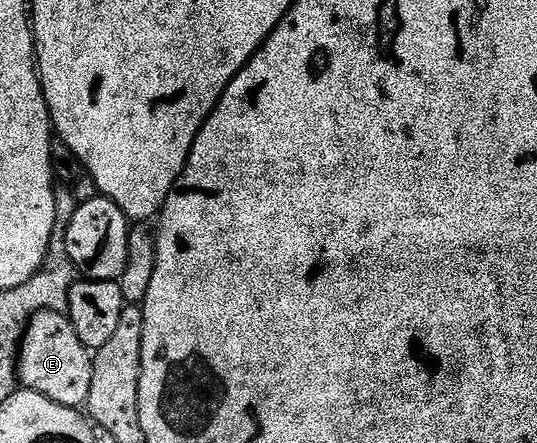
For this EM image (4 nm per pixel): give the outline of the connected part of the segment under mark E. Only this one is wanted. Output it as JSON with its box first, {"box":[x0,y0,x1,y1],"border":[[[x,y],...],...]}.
{"box":[18,311,92,409],"border":[[[39,311],[27,325],[23,336],[23,345],[20,347],[18,379],[24,389],[35,390],[39,395],[53,400],[54,403],[65,407],[78,409],[86,405],[89,396],[89,387],[92,384],[92,353],[82,344],[74,330],[74,326],[68,315],[57,311]]]}

